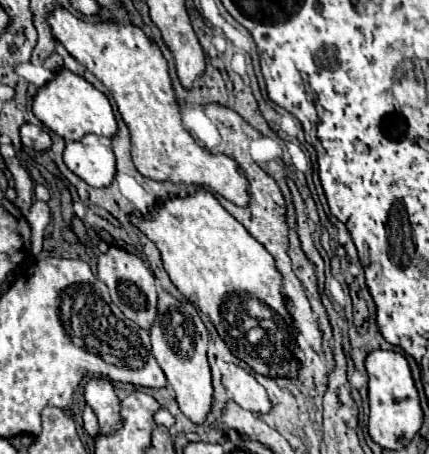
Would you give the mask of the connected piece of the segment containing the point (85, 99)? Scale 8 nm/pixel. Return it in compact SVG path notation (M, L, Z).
M61 70L51 82L47 82L33 100L33 114L53 132L57 132L67 142L81 140L87 134L97 134L105 138L113 138L117 134L117 118L113 114L113 106L103 92L99 92L85 78Z

